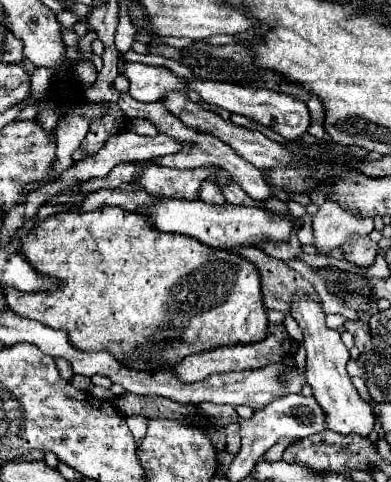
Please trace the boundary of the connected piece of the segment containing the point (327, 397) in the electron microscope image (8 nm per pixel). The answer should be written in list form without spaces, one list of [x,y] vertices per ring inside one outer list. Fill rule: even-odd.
[[[303,294],[293,296],[293,318],[303,330],[305,336],[305,350],[307,350],[307,384],[313,388],[313,398],[321,404],[325,412],[325,428],[339,432],[339,434],[359,434],[367,438],[373,432],[375,426],[375,414],[373,408],[357,394],[355,386],[351,384],[351,376],[345,370],[345,364],[349,360],[349,350],[341,342],[341,336],[337,330],[329,330],[325,326],[325,312],[321,304],[311,302]]]

